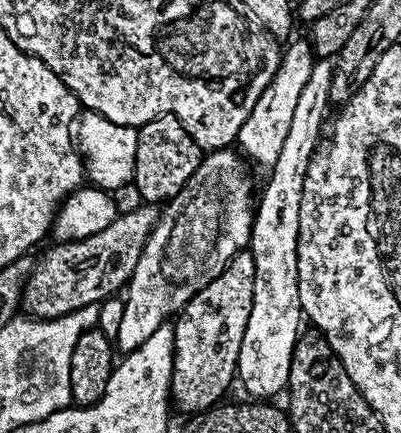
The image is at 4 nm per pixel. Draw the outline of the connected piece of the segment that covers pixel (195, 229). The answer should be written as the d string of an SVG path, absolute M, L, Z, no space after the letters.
M225 148L205 153L200 159L196 175L191 180L192 186L184 186L168 199L161 209L156 227L146 240L146 248L138 256L138 268L132 270L132 279L123 291L124 311L114 339L117 351L127 352L150 340L150 336L154 336L160 326L179 314L180 309L193 296L202 292L206 284L210 284L210 280L218 280L218 276L222 276L224 269L232 263L232 257L251 243L254 190L252 194L252 182L248 179L247 168L249 169L245 159L235 149Z

